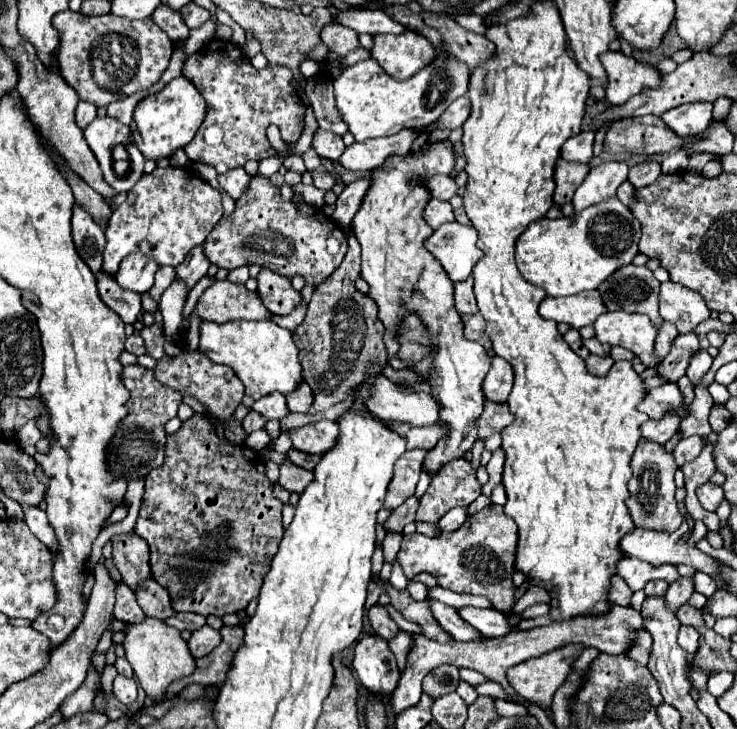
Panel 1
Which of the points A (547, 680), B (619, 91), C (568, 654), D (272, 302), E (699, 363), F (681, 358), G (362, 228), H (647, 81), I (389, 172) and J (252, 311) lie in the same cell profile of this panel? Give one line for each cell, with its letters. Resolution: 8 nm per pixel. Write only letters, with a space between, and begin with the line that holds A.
A C
B H
D
E
F
G I
J

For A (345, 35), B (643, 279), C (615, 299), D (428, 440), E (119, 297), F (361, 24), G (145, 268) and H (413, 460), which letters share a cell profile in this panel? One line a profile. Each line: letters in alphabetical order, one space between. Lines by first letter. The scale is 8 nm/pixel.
A
B C
D
E
F
G
H

